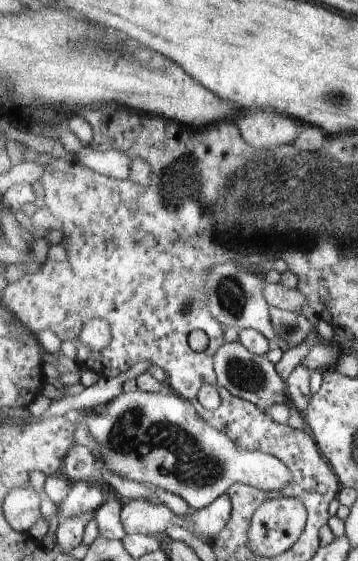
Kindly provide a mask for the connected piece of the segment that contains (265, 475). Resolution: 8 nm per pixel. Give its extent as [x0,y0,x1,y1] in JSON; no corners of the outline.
[65,389,294,510]

